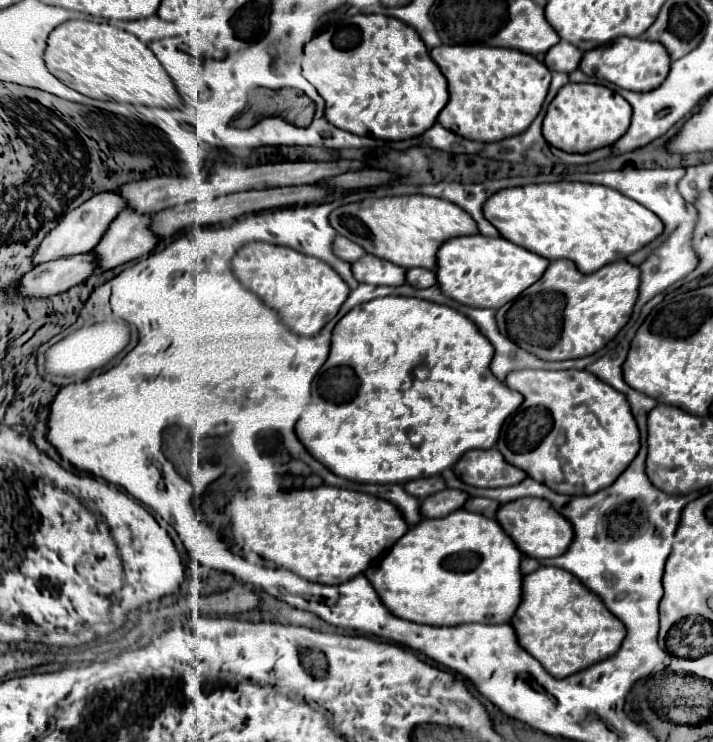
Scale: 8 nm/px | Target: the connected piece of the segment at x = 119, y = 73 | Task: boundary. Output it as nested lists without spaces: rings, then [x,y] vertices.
[[[67,20],[57,26],[47,40],[45,64],[49,72],[65,86],[89,98],[161,108],[183,108],[183,100],[179,98],[173,80],[149,46],[137,36],[105,22]]]

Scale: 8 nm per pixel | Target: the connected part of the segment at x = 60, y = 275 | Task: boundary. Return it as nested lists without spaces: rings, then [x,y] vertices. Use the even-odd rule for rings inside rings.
[[[95,252],[63,256],[51,262],[35,266],[29,274],[21,278],[21,292],[25,296],[53,296],[85,282],[99,268],[99,258]]]

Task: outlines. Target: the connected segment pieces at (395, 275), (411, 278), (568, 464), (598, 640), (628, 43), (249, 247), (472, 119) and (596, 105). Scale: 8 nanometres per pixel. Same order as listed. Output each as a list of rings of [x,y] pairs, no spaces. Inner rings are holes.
[[[367,254],[365,258],[351,264],[357,282],[373,284],[373,286],[403,286],[405,284],[405,268],[395,266],[387,260]]]
[[[411,268],[407,272],[407,284],[411,284],[413,288],[431,288],[437,284],[437,274],[425,268]]]
[[[519,370],[509,374],[507,386],[521,392],[525,402],[505,422],[497,448],[509,464],[523,468],[531,478],[551,486],[555,492],[593,494],[597,490],[609,488],[637,456],[639,428],[625,394],[613,390],[595,374],[587,370]]]
[[[541,566],[537,572],[527,574],[523,578],[523,602],[517,608],[515,616],[511,618],[511,626],[517,632],[519,644],[533,658],[537,658],[541,662],[541,666],[555,678],[567,678],[571,674],[577,674],[577,672],[593,666],[595,662],[601,662],[601,660],[613,656],[619,650],[619,646],[627,634],[623,622],[619,622],[605,608],[601,598],[595,592],[591,592],[589,588],[585,588],[577,576],[573,576],[561,568],[545,568],[545,566]]]
[[[615,38],[613,42],[607,42],[587,52],[581,62],[581,70],[587,76],[597,76],[617,84],[619,88],[635,90],[635,92],[649,92],[659,88],[663,80],[669,76],[669,68],[671,68],[671,60],[665,46],[661,46],[661,42],[639,40],[639,38]]]
[[[269,242],[245,244],[233,258],[233,272],[247,290],[255,292],[271,310],[279,314],[281,322],[285,322],[289,330],[301,336],[319,334],[319,330],[335,318],[351,292],[345,280],[329,264],[305,256],[293,248]]]
[[[437,46],[431,50],[431,58],[441,68],[449,82],[449,102],[439,114],[439,124],[447,130],[477,142],[497,142],[509,136],[517,136],[529,128],[539,114],[551,84],[551,70],[531,54],[513,48],[489,48],[489,46]]]
[[[569,82],[547,106],[543,134],[553,147],[568,153],[585,154],[615,144],[627,132],[629,122],[631,106],[621,94],[599,84]]]

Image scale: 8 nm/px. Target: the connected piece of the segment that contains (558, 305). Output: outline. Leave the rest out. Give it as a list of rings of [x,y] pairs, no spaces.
[[[555,260],[539,282],[497,310],[497,324],[505,336],[543,360],[585,358],[605,348],[629,322],[639,296],[641,270],[617,260],[593,274],[581,274],[571,260]]]

